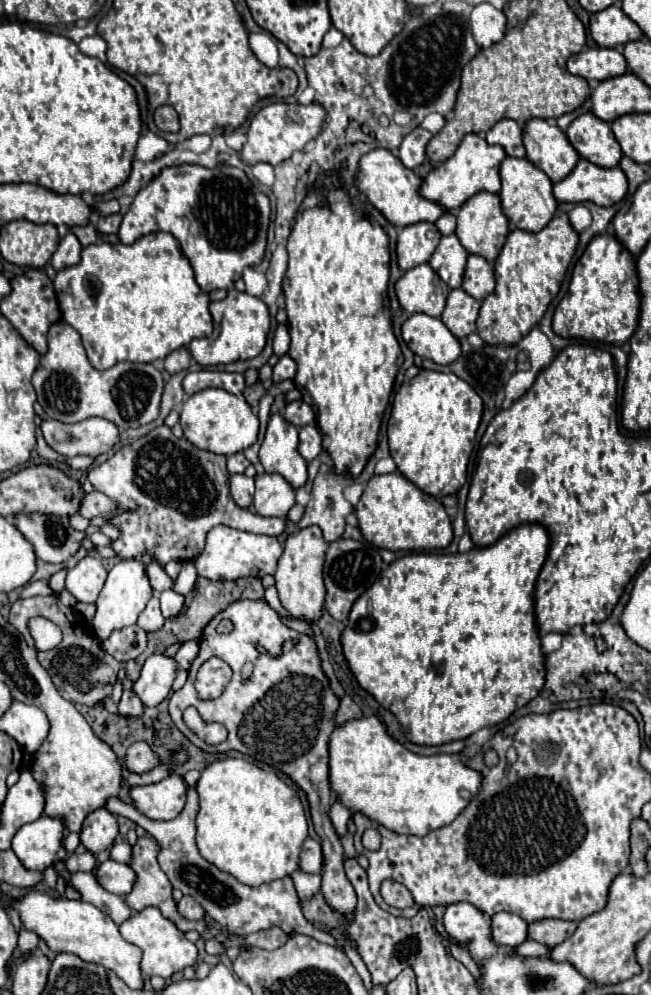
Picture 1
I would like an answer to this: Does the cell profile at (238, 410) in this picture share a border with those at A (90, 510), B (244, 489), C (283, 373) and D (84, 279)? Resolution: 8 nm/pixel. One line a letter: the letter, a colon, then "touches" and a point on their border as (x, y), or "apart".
A: apart
B: apart
C: apart
D: apart

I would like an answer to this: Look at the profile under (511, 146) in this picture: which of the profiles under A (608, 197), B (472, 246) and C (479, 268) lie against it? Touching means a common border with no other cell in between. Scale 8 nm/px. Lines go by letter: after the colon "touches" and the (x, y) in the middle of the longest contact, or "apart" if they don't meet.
A: apart
B: apart
C: apart

